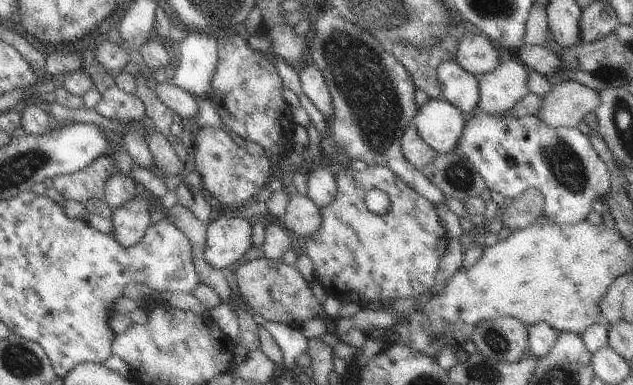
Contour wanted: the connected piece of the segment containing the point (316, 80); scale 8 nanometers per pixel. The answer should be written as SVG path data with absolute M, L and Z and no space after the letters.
M306 65L297 69L297 73L306 96L320 110L324 118L331 117L333 113L332 97L320 69L316 66Z

